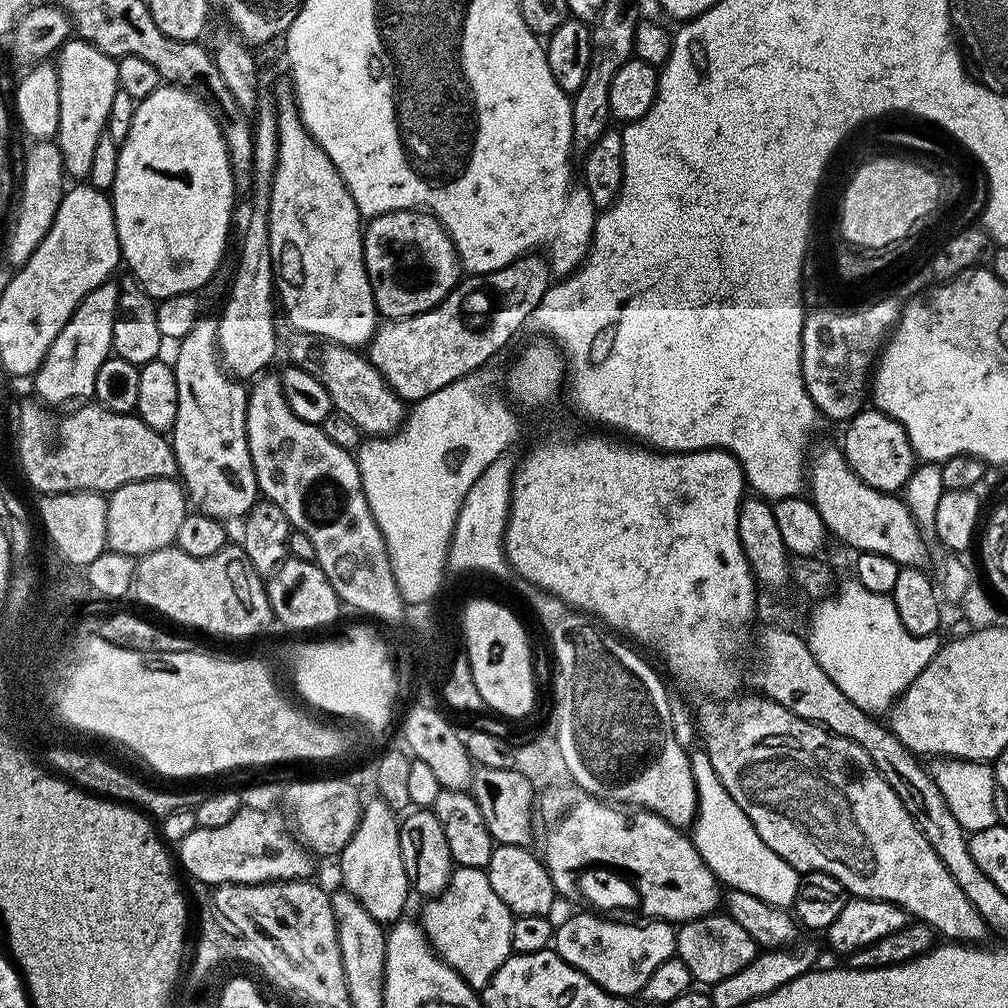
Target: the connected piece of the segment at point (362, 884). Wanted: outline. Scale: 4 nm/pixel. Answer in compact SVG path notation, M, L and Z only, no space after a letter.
M361 819L359 828L352 833L348 843L343 845L341 852L344 853L340 856L340 876L348 883L345 884L347 891L358 898L361 904L365 906L380 904L378 916L381 921L396 920L400 916L400 911L404 908L404 903L408 900L408 892L410 893L410 881L404 869L402 854L400 853L398 828L395 823L387 824L384 820L368 819Z

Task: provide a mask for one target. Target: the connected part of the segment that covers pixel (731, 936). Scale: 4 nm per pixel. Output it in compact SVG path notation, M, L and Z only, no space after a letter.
M727 914L704 916L676 928L676 956L690 966L693 981L700 986L711 986L722 982L722 978L730 978L730 974L738 974L738 970L745 968L757 954L758 945L754 938L750 938L750 934Z

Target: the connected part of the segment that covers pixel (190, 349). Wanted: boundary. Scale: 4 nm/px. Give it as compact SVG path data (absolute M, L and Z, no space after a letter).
M201 318L196 321L194 330L180 341L180 353L175 362L176 381L178 382L178 414L170 429L172 452L176 455L179 479L187 499L196 503L195 507L206 516L215 520L239 521L247 516L252 505L258 500L256 475L248 449L246 434L246 392L243 387L222 367L214 355L216 342L216 320Z

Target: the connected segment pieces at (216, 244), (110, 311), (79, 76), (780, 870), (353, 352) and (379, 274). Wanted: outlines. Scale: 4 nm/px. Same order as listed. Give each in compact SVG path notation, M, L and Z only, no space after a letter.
M159 86L144 100L136 104L136 113L132 119L132 125L128 136L119 145L117 158L117 178L110 189L112 212L116 215L116 237L120 242L120 255L123 263L128 263L127 271L136 277L140 286L148 291L157 301L170 298L174 294L183 292L196 292L216 272L224 251L228 248L228 227L232 224L232 207L238 201L238 195L234 186L234 178L231 174L231 163L228 161L227 142L223 138L221 121L217 113L207 108L196 97L195 91L177 86Z
M116 282L99 284L94 290L90 290L90 294L86 294L86 298L82 298L66 326L62 326L58 338L54 338L54 342L48 347L40 369L34 373L35 395L45 405L56 406L52 404L64 404L67 400L79 401L95 393L98 370L112 352L112 331L119 304L120 286Z
M69 39L58 52L60 62L55 65L58 74L58 93L61 98L61 122L58 133L64 170L73 181L80 182L91 174L94 154L105 139L108 115L118 90L117 61L87 41Z
M723 790L716 792L714 795L705 794L705 792L699 795L697 812L691 829L693 832L690 832L690 839L704 864L723 885L728 884L727 887L733 891L753 894L754 897L762 898L763 901L772 905L791 907L796 899L800 881L799 872L762 842L761 836L754 830L745 812L730 798L728 792Z
M296 332L288 340L288 356L292 359L289 361L295 367L306 370L306 374L314 374L314 378L326 386L335 411L346 414L346 418L354 421L361 433L369 437L387 436L403 421L406 404L389 388L371 361L360 354L357 349L347 348L345 344L308 336L305 332Z
M403 208L371 217L364 228L364 261L379 315L413 316L442 303L462 280L460 258L439 216L428 210Z

